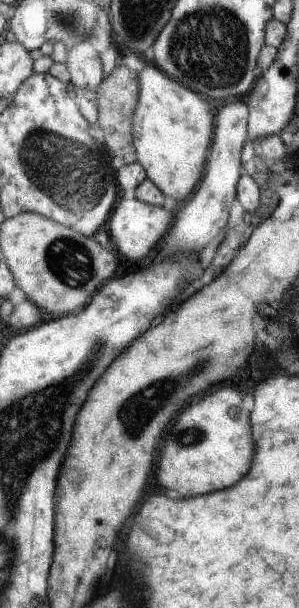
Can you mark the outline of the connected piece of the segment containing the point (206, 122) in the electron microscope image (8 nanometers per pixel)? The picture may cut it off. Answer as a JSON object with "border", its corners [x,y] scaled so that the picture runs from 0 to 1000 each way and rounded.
{"border":[[[478,97],[482,110],[462,117],[465,123],[465,164],[448,191],[448,238],[462,250],[462,268],[482,275],[492,293],[518,301],[565,327],[622,327],[649,308],[679,296],[682,271],[696,242],[709,234],[716,215],[716,179],[709,173],[676,163],[662,153],[609,141],[592,132],[562,125],[548,117],[522,113],[515,104]]]}

